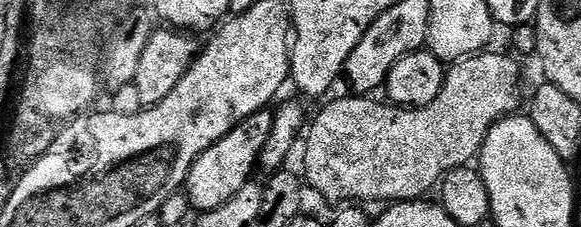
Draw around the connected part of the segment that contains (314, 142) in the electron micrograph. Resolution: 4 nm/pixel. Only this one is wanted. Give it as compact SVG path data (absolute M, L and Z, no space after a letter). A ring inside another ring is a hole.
M483 51L480 53L477 53L476 56L474 57L465 57L463 61L455 61L453 64L449 66L447 75L446 75L446 82L444 83L444 87L440 91L440 95L436 95L436 99L432 99L432 103L428 103L428 107L420 107L419 109L404 109L401 108L397 105L392 105L389 103L383 103L381 105L380 102L374 101L378 99L371 99L369 96L366 95L349 95L350 97L342 97L339 99L339 101L330 101L327 100L325 104L327 103L326 106L323 107L322 110L319 111L318 114L315 115L314 117L314 122L311 123L309 122L308 125L308 133L310 129L310 138L307 139L306 141L306 173L304 172L304 181L307 186L310 185L312 188L315 189L316 192L319 193L320 196L322 197L327 197L328 200L330 201L342 201L338 203L366 203L362 201L386 201L382 203L397 203L399 201L416 201L422 198L425 198L427 196L426 193L429 191L430 188L437 186L439 182L441 182L442 178L446 176L447 173L451 173L454 169L460 169L466 166L469 166L471 162L477 158L478 154L481 153L482 151L482 144L484 143L484 139L488 135L488 131L492 131L492 127L497 121L502 120L504 117L511 116L515 112L514 109L518 105L518 65L516 62L513 61L515 58L513 56L510 57L505 57L504 54L502 53L494 53L495 51Z

